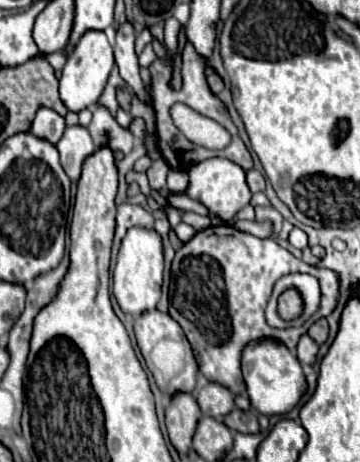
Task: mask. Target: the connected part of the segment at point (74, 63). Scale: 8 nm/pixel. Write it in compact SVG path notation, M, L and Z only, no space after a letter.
M102 30L84 32L76 42L76 46L72 48L72 52L68 54L66 66L60 76L60 98L66 104L66 108L72 112L80 112L82 108L94 106L104 90L112 66L114 66L114 52L106 34Z

